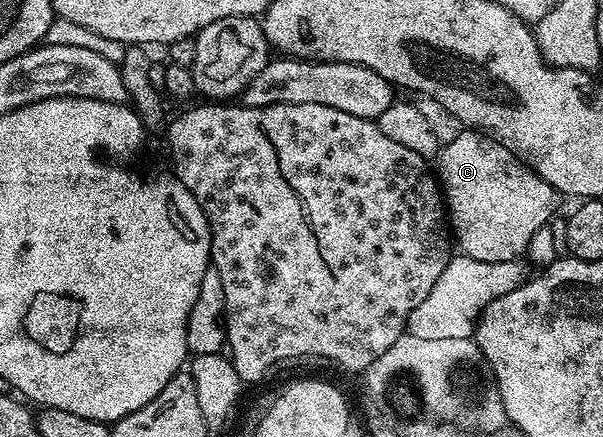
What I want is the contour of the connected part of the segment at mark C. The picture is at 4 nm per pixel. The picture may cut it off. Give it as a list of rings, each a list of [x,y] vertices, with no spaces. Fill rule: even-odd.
[[[459,130],[448,144],[446,141],[440,147],[437,163],[437,180],[445,201],[449,228],[462,255],[480,259],[481,262],[509,262],[520,259],[531,245],[533,234],[552,223],[551,215],[554,214],[559,200],[561,201],[560,193],[532,168],[526,168],[512,152],[505,150],[505,146],[501,146],[496,140],[490,140],[483,133]]]

